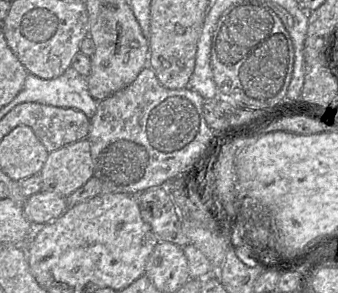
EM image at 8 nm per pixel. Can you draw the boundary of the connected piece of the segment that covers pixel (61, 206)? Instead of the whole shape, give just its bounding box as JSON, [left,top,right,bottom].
[24,192,68,225]

